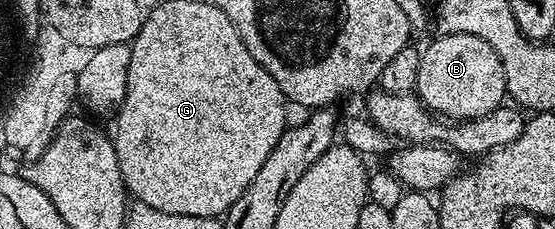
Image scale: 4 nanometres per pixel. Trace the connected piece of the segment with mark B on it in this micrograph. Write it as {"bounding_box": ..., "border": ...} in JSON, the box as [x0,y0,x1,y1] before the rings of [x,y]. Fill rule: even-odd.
{"bounding_box":[415,35,505,121],"border":[[[441,35],[433,38],[428,48],[423,48],[420,64],[418,65],[418,81],[415,94],[424,102],[424,106],[437,116],[448,121],[463,121],[465,119],[477,119],[486,113],[490,113],[495,107],[505,102],[504,70],[502,61],[482,37],[473,35]]]}

